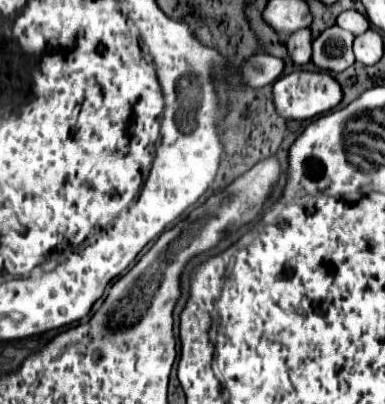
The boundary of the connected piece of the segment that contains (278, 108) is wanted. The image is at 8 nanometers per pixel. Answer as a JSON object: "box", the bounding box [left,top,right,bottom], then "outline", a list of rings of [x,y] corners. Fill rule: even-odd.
{"box":[273,72,341,120],"outline":[[[291,72],[273,84],[275,112],[285,120],[311,120],[335,108],[341,102],[341,96],[341,86],[325,72]]]}

